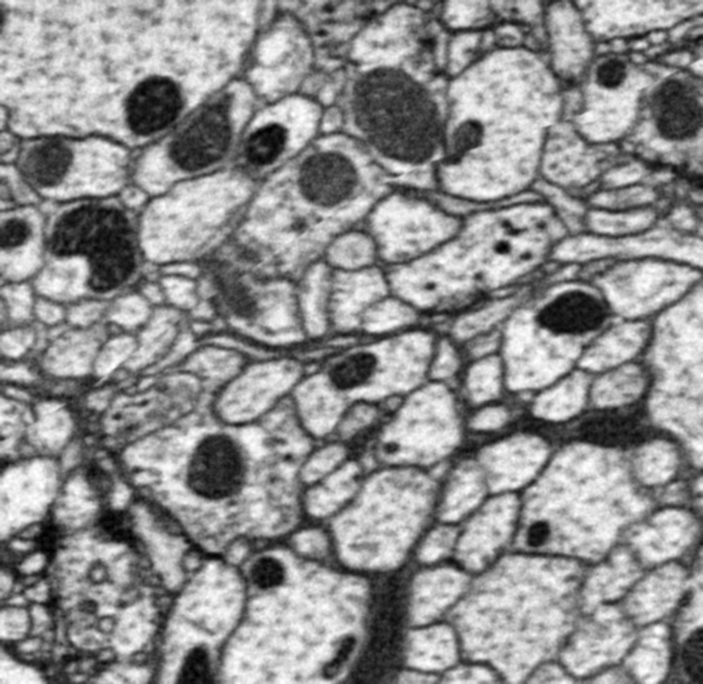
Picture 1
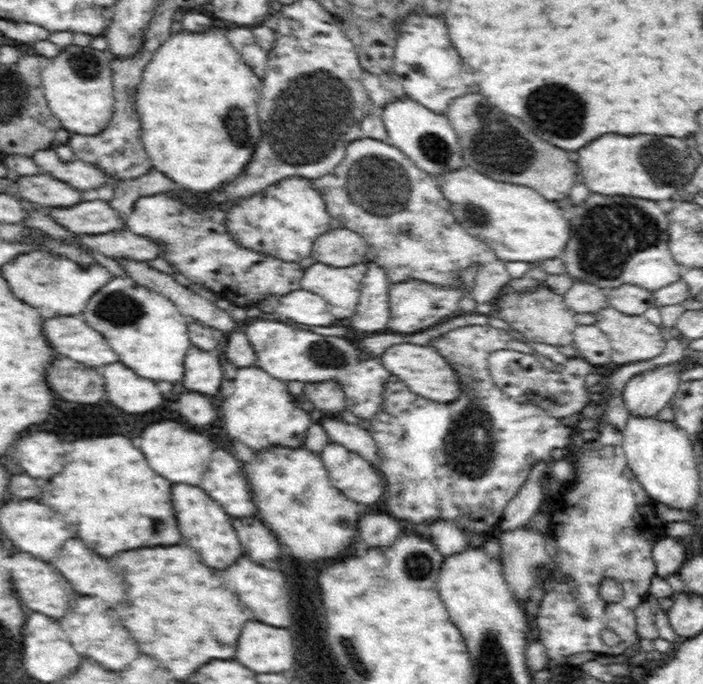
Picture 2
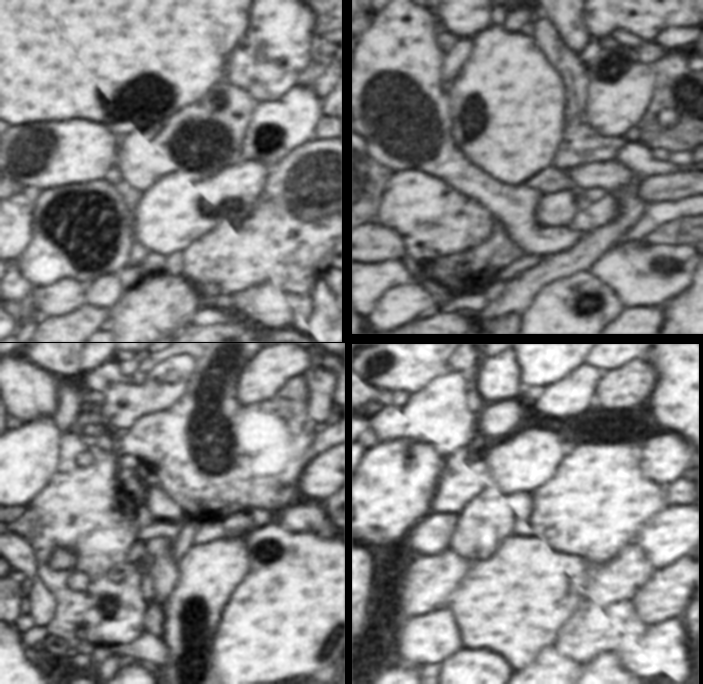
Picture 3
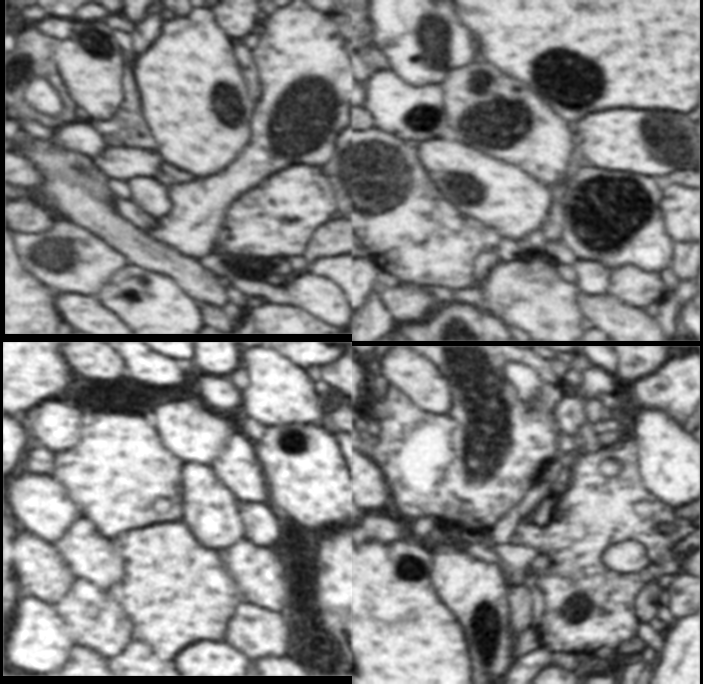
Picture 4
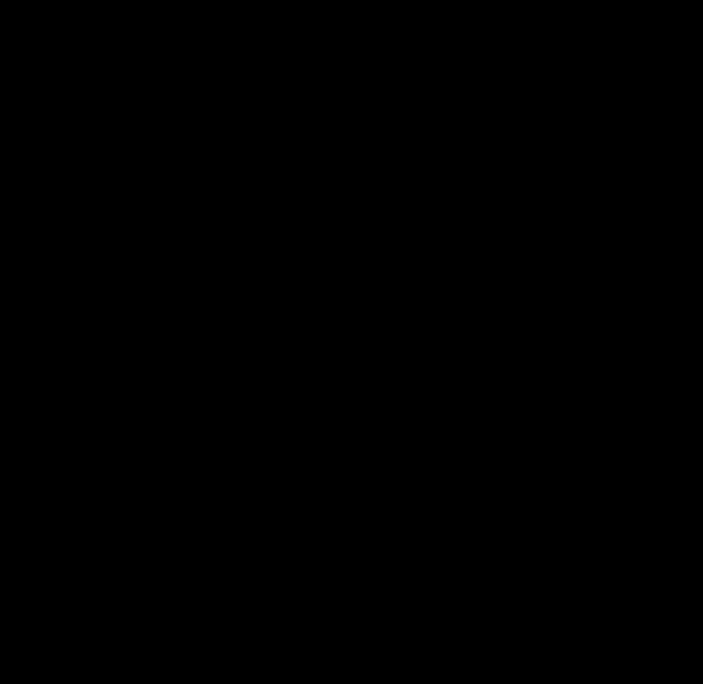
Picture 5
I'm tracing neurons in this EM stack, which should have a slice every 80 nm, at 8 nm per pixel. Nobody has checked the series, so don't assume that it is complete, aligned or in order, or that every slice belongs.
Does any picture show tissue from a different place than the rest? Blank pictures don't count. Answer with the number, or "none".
none

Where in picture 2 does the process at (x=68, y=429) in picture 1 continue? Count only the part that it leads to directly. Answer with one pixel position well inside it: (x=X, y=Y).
(x=648, y=393)

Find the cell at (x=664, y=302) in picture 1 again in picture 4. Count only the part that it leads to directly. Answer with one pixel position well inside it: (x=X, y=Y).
(x=69, y=260)

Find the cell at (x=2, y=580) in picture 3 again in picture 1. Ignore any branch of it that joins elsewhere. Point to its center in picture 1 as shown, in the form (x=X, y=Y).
(x=10, y=624)

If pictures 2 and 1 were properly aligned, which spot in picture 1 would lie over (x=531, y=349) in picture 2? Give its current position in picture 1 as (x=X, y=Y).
(x=161, y=367)

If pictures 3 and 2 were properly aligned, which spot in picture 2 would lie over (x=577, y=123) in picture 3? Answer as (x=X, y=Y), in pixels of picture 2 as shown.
(x=123, y=120)

